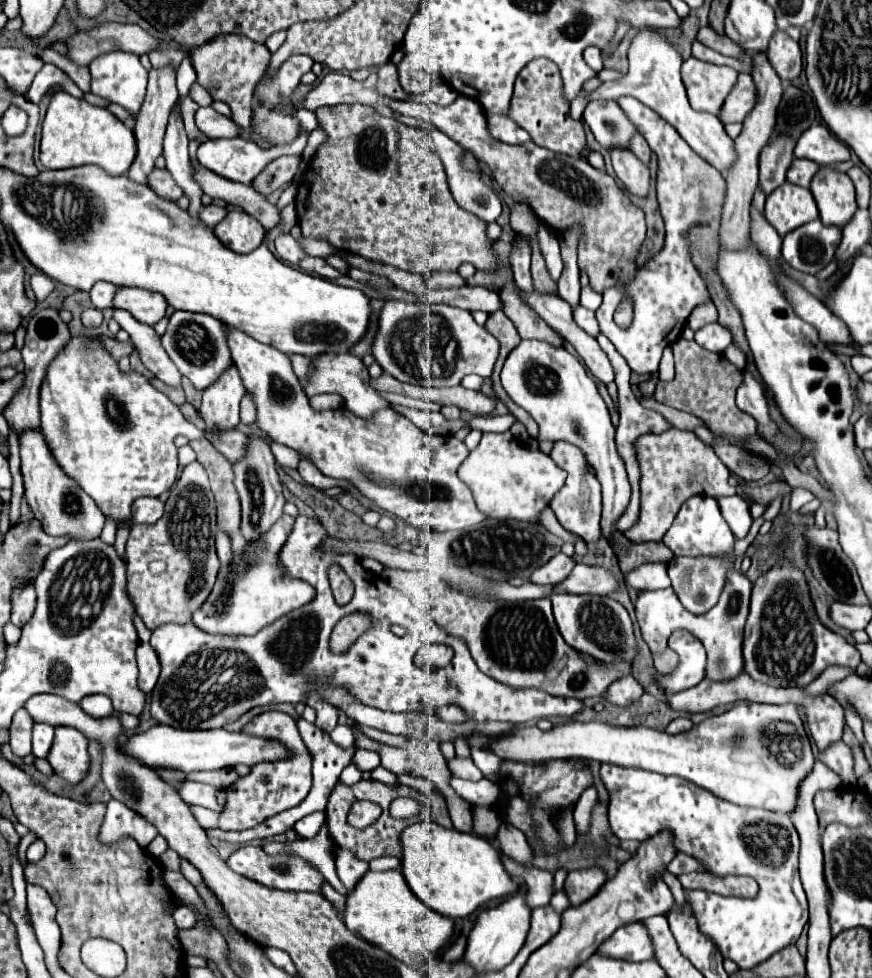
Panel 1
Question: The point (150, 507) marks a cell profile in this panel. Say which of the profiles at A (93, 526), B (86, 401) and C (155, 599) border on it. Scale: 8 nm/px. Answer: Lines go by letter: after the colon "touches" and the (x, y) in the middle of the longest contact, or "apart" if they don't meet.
A: apart
B: touches (136, 500)
C: touches (155, 521)

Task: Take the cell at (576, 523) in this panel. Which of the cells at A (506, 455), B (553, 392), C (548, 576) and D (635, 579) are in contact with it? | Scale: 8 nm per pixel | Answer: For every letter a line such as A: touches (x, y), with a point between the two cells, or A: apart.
A: touches (557, 463)
B: touches (601, 501)
C: apart
D: apart

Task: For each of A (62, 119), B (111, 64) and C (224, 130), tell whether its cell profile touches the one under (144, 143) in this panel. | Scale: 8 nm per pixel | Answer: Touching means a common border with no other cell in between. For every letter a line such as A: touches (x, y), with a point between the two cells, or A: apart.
A: touches (135, 149)
B: touches (144, 98)
C: apart

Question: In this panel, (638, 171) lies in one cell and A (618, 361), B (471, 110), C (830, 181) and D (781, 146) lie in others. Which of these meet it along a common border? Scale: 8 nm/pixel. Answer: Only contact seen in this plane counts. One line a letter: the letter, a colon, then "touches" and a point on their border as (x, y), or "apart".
A: apart
B: touches (626, 190)
C: apart
D: apart

